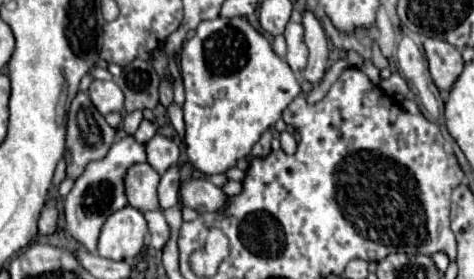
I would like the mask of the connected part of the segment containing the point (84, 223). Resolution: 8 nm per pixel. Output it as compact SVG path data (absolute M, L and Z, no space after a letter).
M133 137L117 139L103 159L87 165L85 173L75 181L71 193L63 201L65 229L89 253L97 253L97 239L99 239L99 231L101 231L101 225L105 223L105 219L113 211L127 205L125 193L123 193L123 175L133 163L141 163L141 161L145 161L145 147L141 143L137 143Z

